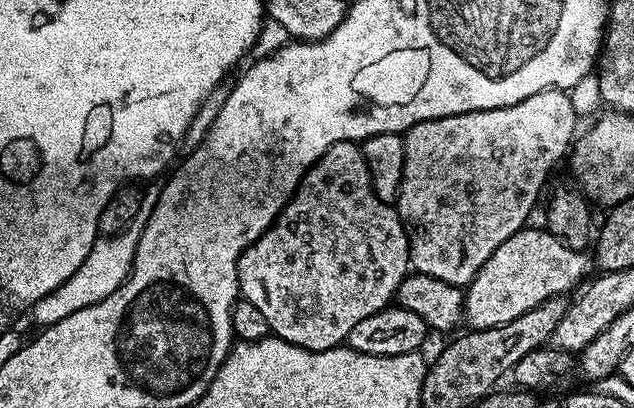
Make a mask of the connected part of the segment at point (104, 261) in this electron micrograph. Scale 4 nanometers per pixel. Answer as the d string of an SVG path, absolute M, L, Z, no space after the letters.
M156 188L147 191L145 189L141 193L141 210L135 215L134 221L119 234L98 236L91 251L87 251L87 259L83 259L79 271L75 271L75 275L71 275L71 279L63 282L58 289L51 291L51 295L39 299L37 304L32 306L31 314L33 313L34 319L38 321L38 326L54 325L67 319L67 315L75 311L97 305L103 299L107 299L107 295L111 295L129 278L137 244L149 218L149 213L155 207L157 194Z

